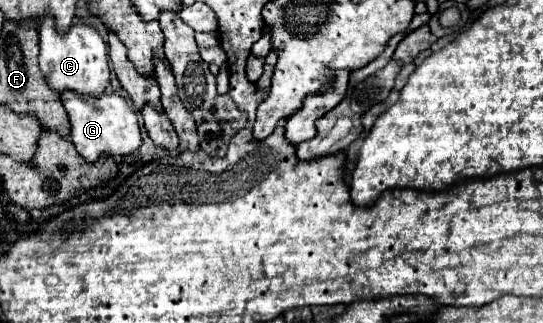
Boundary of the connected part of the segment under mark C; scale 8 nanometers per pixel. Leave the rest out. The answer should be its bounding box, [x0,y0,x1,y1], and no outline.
[39,17,109,97]

